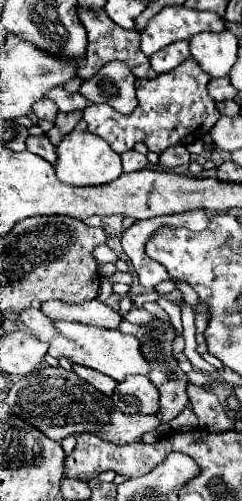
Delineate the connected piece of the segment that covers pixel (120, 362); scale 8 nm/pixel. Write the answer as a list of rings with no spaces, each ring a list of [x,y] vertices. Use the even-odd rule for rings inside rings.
[[[29,308],[27,312],[21,312],[21,322],[31,328],[31,332],[49,344],[49,354],[57,360],[67,358],[73,364],[83,364],[87,368],[95,368],[97,372],[103,372],[111,376],[117,382],[123,382],[127,374],[149,374],[151,366],[141,356],[139,340],[135,336],[125,336],[119,330],[103,330],[89,324],[79,324],[75,320],[53,320],[39,308]]]

